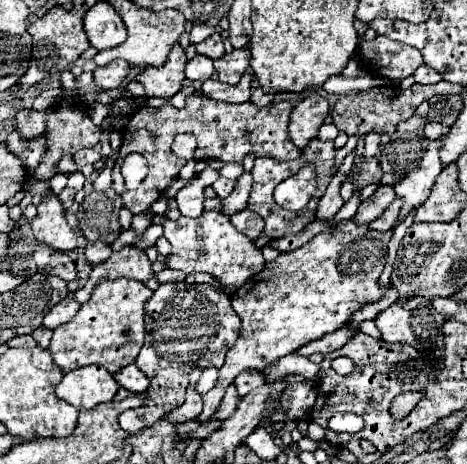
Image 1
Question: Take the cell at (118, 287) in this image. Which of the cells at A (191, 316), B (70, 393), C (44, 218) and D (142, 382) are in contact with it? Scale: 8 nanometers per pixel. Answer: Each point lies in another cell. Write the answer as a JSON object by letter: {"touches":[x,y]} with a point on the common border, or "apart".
{"A":{"touches":[144,326]},"B":{"touches":[91,364]},"C":"apart","D":{"touches":[123,367]}}

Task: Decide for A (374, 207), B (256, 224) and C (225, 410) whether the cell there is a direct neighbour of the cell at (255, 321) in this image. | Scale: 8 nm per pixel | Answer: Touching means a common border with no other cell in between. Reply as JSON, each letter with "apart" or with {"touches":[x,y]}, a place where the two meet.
{"A":{"touches":[358,223]},"B":"apart","C":{"touches":[221,400]}}

